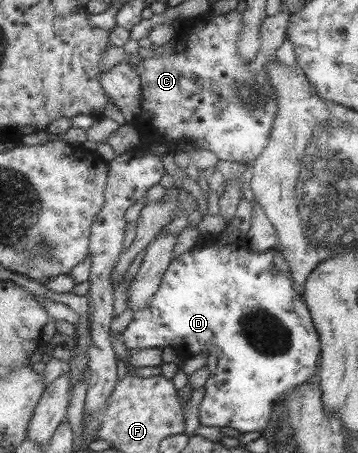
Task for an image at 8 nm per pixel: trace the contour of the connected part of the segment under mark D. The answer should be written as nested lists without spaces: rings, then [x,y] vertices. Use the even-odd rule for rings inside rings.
[[[217,237],[208,238],[207,242],[202,245],[193,246],[187,252],[175,258],[170,266],[166,269],[166,275],[162,279],[162,285],[159,286],[157,293],[151,300],[151,303],[145,308],[134,312],[134,316],[126,330],[120,333],[119,337],[121,343],[130,349],[145,349],[149,347],[164,348],[169,346],[175,349],[187,349],[189,353],[198,354],[201,351],[209,351],[209,359],[206,365],[210,371],[209,378],[205,386],[200,392],[202,400],[199,407],[199,422],[204,427],[232,427],[233,429],[245,433],[262,433],[267,429],[267,423],[271,421],[272,416],[279,407],[283,407],[287,401],[287,397],[291,395],[291,391],[305,387],[307,383],[311,383],[311,379],[318,375],[319,361],[320,361],[320,339],[312,322],[309,307],[306,306],[305,300],[301,296],[301,292],[297,292],[294,287],[293,276],[290,275],[289,263],[286,262],[285,256],[279,253],[279,249],[267,250],[267,257],[265,253],[257,252],[251,253],[247,249],[239,249],[235,251],[235,247],[228,243],[222,245],[218,243]],[[274,265],[279,274],[272,274],[270,267]]]

